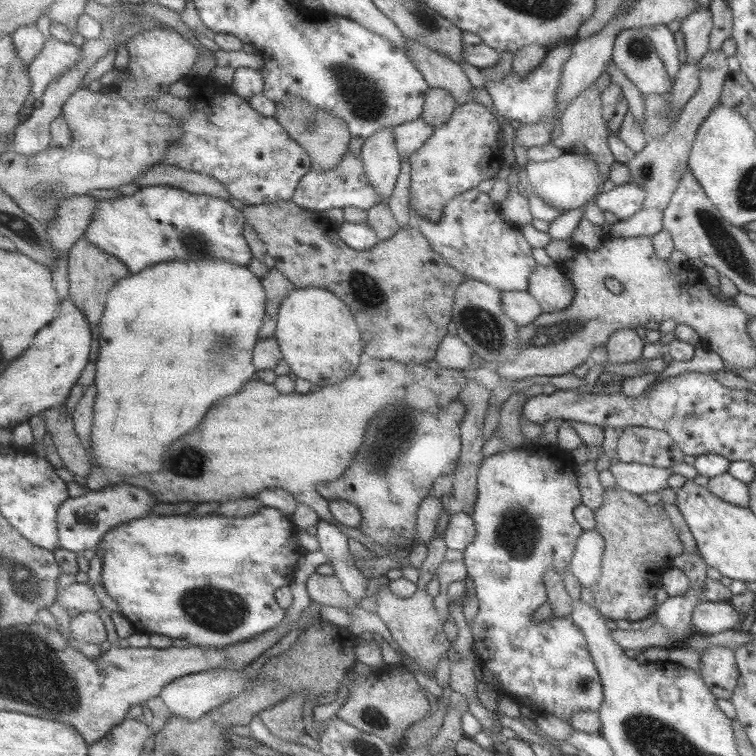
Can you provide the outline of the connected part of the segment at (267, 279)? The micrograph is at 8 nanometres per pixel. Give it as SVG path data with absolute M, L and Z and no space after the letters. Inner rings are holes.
M276 266L270 269L261 279L268 295L268 313L264 325L260 330L260 338L275 335L278 329L279 308L283 300L287 298L298 286L289 280Z

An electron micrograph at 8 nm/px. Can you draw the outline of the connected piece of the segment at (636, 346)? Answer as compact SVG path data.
M634 329L616 330L605 344L609 364L626 363L638 359L643 345L643 341Z

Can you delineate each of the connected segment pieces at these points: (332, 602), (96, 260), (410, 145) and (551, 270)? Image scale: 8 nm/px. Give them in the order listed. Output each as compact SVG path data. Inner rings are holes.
M314 572L307 582L310 597L315 604L335 606L343 610L349 610L359 606L359 603L346 591L341 579L333 575Z
M85 235L75 244L69 252L69 295L87 315L92 326L95 339L101 339L103 334L102 322L107 307L110 290L121 280L132 275L132 270L114 254L93 246L93 242L87 242Z
M423 117L396 126L396 141L400 155L409 158L433 136L435 131L433 124L429 124Z
M542 263L531 274L528 291L539 302L544 314L565 310L573 300L574 286L558 263L550 266Z

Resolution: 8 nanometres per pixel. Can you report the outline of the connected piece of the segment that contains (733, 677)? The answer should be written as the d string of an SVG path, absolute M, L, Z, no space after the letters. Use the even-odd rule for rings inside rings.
M719 646L705 648L699 657L697 674L715 698L729 700L738 678L733 648Z

